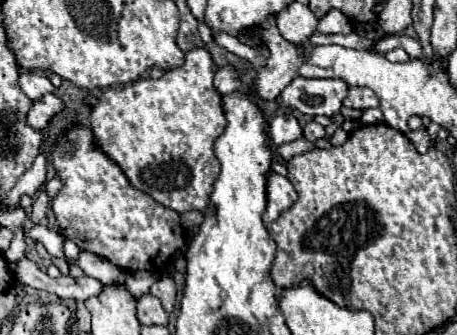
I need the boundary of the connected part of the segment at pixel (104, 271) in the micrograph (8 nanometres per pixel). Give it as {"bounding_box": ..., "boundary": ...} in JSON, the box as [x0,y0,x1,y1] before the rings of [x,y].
{"bounding_box":[68,252,124,284],"boundary":[[[80,252],[80,258],[76,262],[68,262],[68,264],[76,264],[78,268],[84,270],[86,276],[100,280],[102,284],[122,284],[124,282],[124,270],[120,270],[106,258],[100,258],[90,252]]]}

